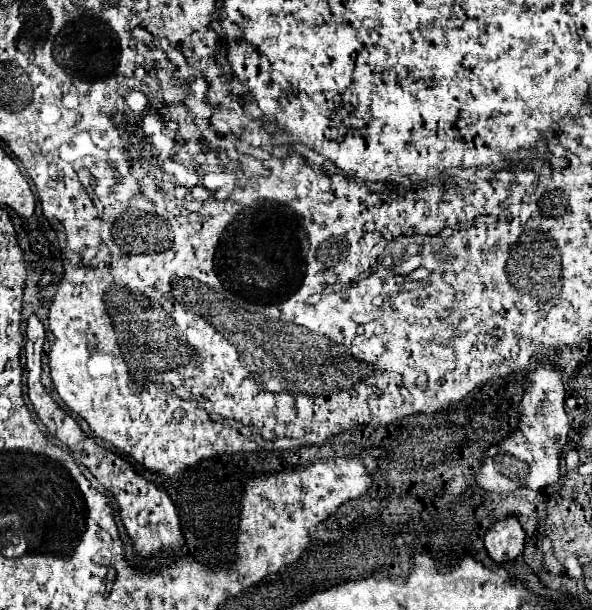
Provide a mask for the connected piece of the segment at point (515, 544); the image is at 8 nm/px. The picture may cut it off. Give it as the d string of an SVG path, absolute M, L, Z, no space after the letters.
M516 517L498 521L484 537L488 555L496 563L514 561L524 551L524 531Z

